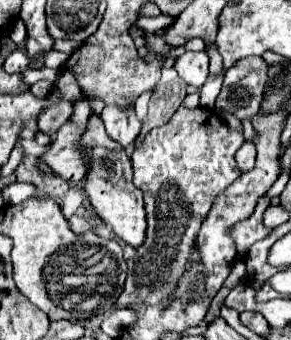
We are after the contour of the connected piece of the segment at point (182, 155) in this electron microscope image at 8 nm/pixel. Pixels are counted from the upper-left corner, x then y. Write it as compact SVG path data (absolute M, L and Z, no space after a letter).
M183 105L175 111L169 123L155 127L145 135L141 147L137 147L131 155L131 163L133 183L143 191L145 197L147 233L143 245L135 249L135 255L131 259L127 259L129 273L125 289L119 295L113 311L125 309L133 303L165 303L165 295L173 291L173 283L177 283L177 279L185 275L185 267L189 267L189 251L193 251L193 235L197 235L197 231L201 229L201 219L209 215L213 199L217 199L217 195L221 195L221 191L225 191L225 187L229 187L229 183L233 183L241 175L233 155L243 141L243 133L229 129L215 109L185 109Z

